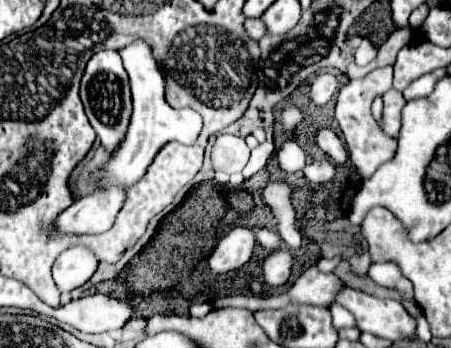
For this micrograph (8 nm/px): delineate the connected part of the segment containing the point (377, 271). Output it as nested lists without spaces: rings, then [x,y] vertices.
[[[383,262],[383,264],[372,264],[368,272],[369,278],[381,286],[401,290],[403,295],[402,305],[406,311],[414,316],[421,313],[421,309],[413,300],[413,284],[399,272],[395,262]]]

